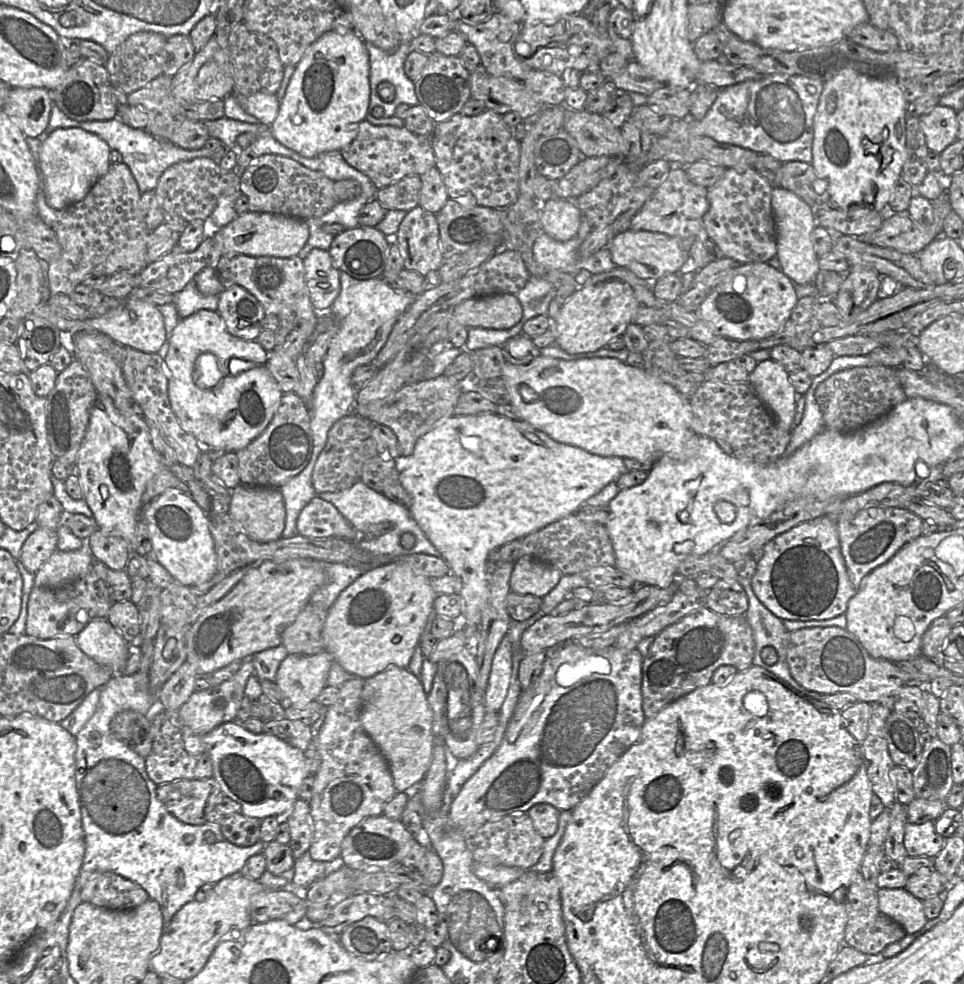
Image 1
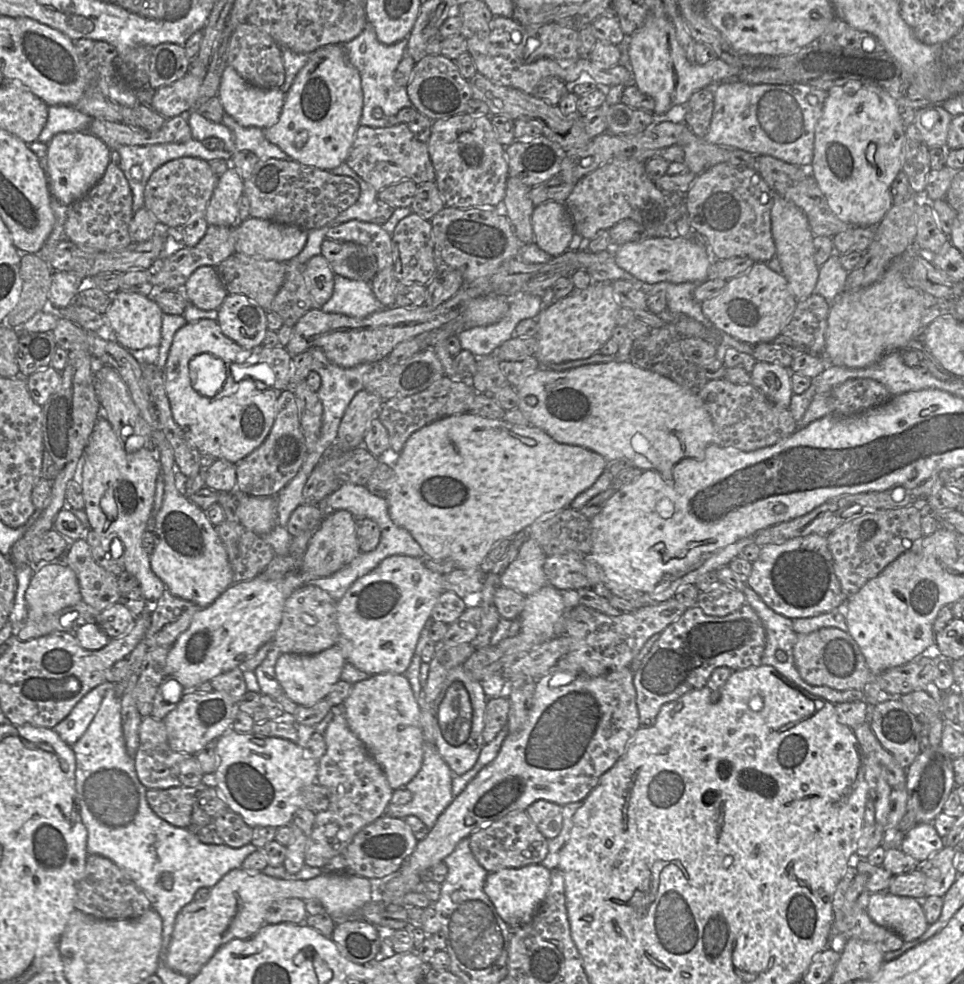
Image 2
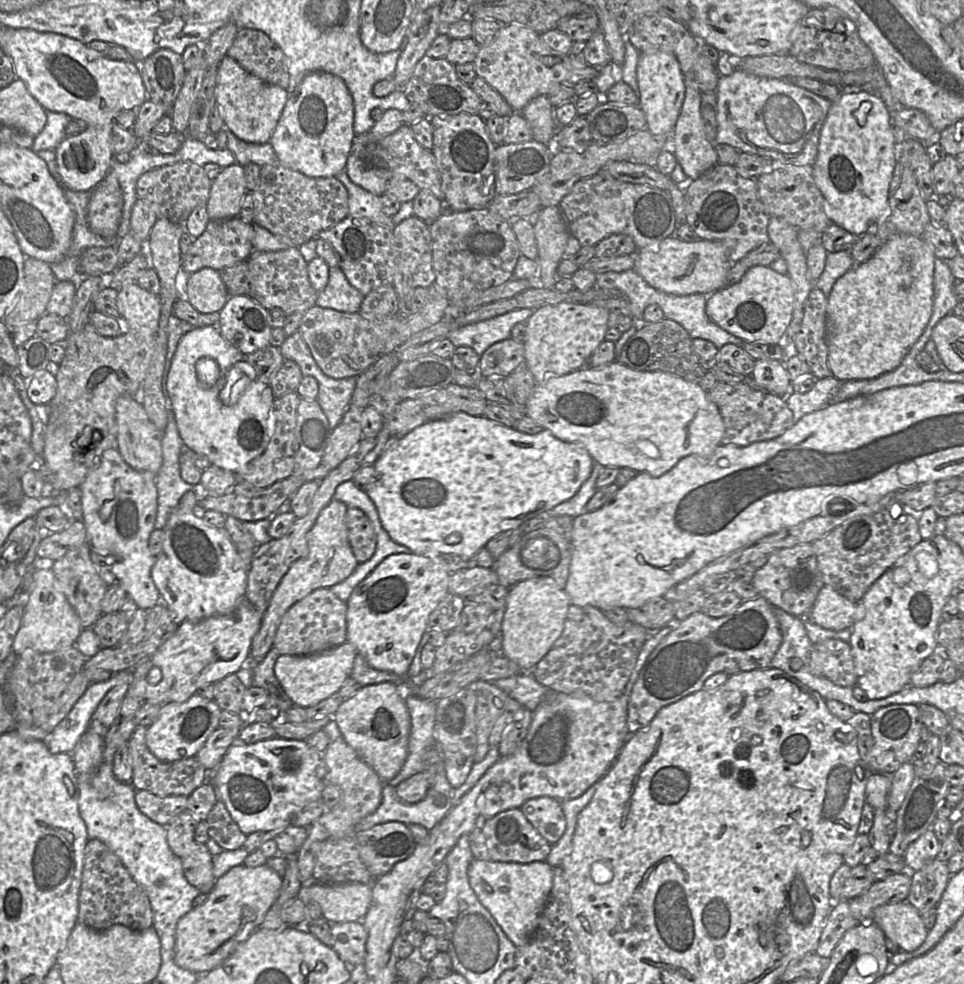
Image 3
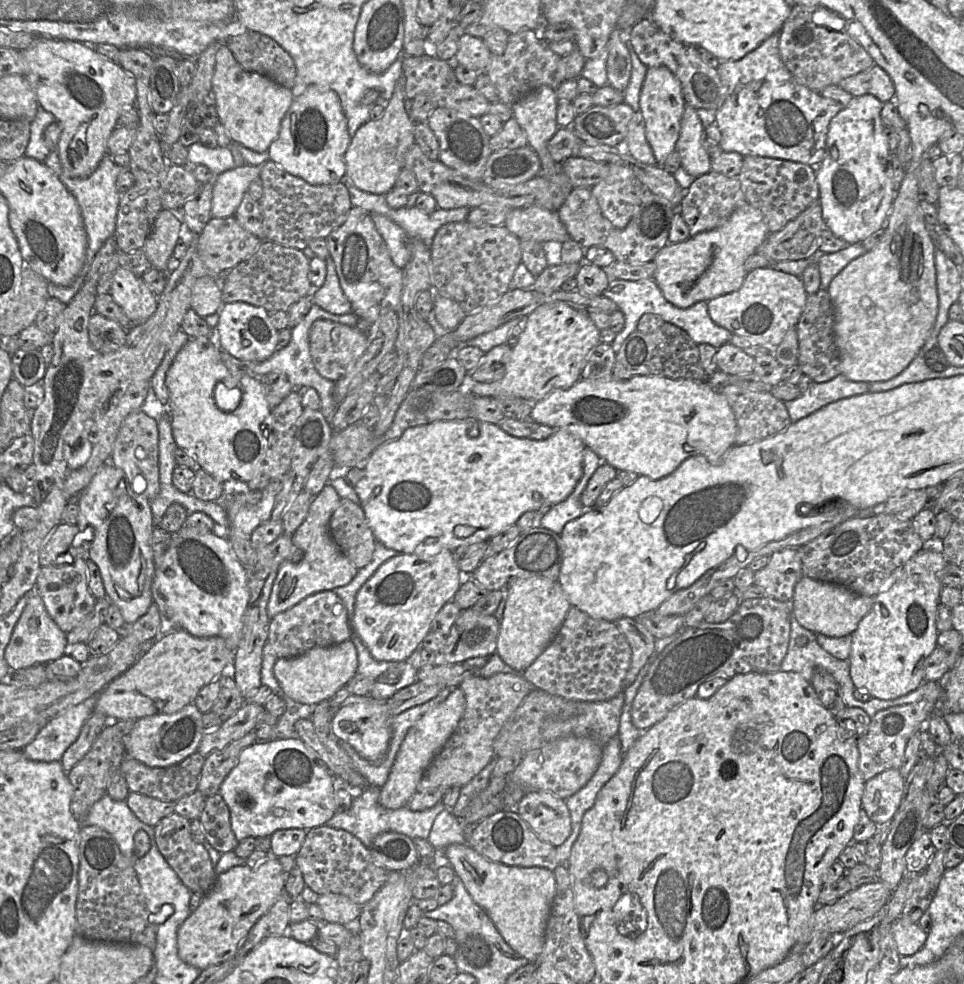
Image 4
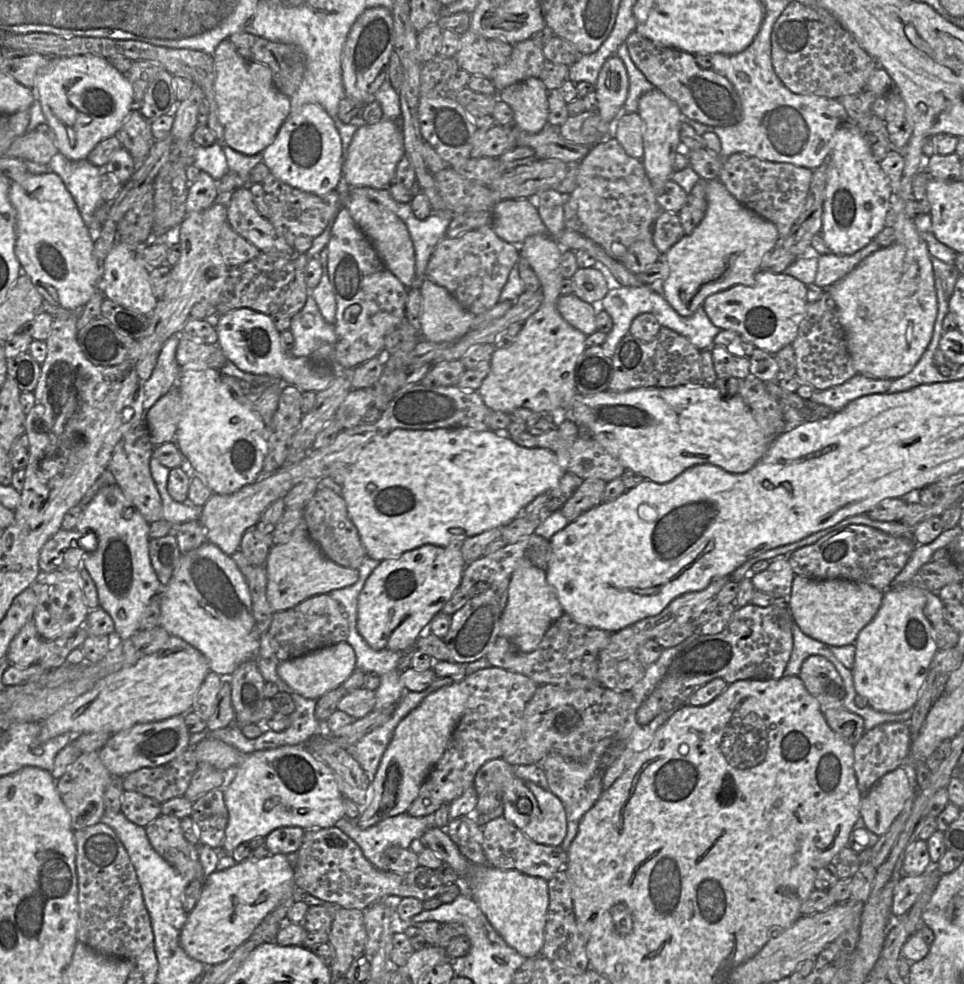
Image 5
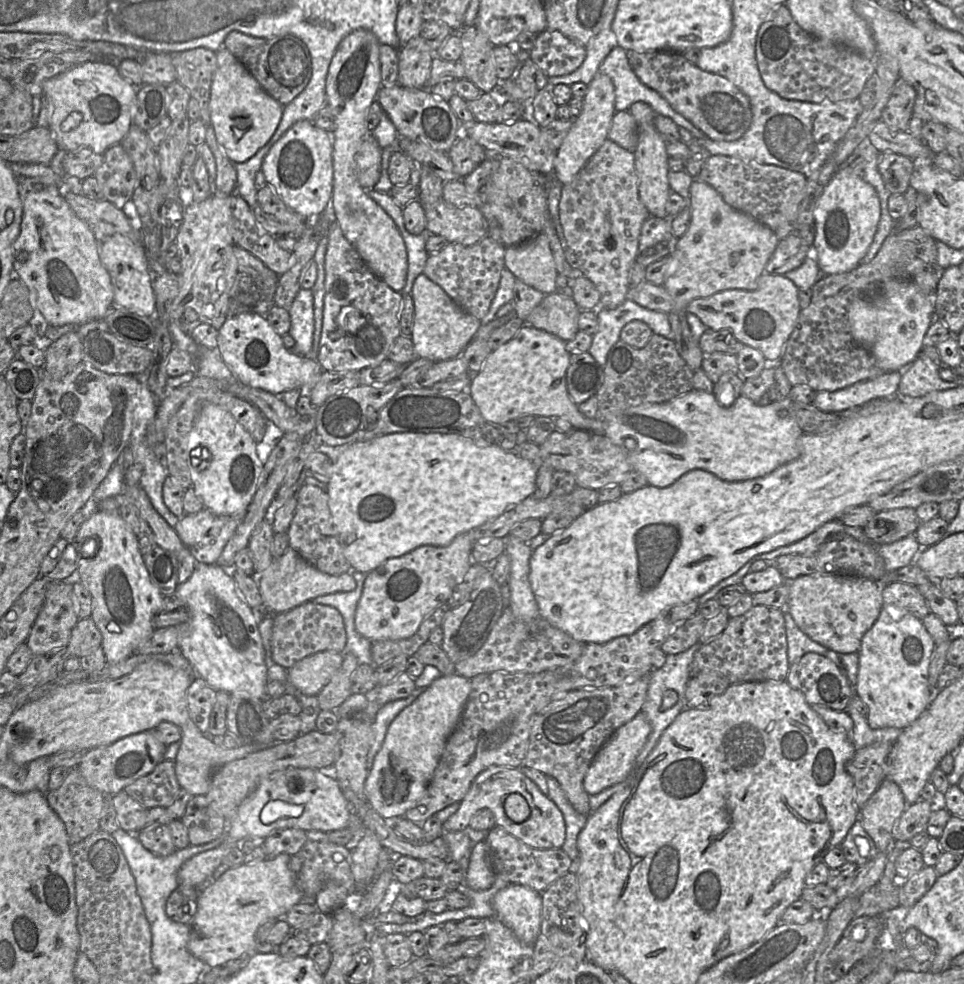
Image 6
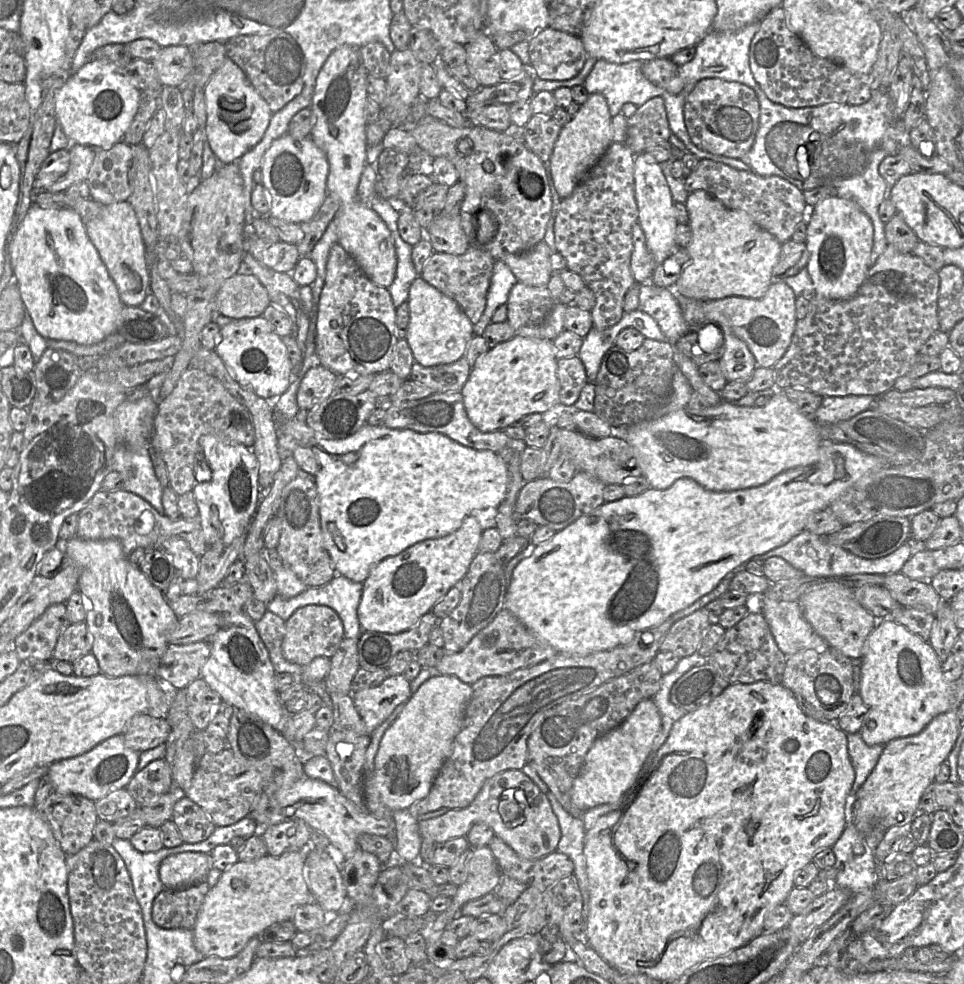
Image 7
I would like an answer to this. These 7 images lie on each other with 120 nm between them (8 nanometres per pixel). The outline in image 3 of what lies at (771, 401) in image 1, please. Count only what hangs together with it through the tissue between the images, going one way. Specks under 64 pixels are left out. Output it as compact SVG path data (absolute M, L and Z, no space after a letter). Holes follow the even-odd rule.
M755 360L752 378L769 393L780 397L786 397L791 389L786 363L779 360Z

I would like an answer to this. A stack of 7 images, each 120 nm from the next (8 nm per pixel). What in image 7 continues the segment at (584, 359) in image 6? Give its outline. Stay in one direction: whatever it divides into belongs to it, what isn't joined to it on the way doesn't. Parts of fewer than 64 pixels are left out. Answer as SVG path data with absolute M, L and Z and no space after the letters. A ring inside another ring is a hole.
M578 355L558 359L557 378L560 405L574 405L588 383L585 366Z

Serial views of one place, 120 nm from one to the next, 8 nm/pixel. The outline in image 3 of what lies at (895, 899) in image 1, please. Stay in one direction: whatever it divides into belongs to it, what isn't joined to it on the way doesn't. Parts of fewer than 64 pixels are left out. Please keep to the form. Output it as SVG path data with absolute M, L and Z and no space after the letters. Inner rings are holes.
M908 901L875 908L872 921L900 951L913 952L925 941L929 930L921 913Z

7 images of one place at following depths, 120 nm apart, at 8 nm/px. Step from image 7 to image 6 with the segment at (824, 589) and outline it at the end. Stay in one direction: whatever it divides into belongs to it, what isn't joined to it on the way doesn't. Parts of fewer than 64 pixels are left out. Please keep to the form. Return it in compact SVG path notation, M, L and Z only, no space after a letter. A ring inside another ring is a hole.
M811 574L789 582L786 610L797 627L810 639L838 654L859 652L862 638L884 608L882 585L862 577Z

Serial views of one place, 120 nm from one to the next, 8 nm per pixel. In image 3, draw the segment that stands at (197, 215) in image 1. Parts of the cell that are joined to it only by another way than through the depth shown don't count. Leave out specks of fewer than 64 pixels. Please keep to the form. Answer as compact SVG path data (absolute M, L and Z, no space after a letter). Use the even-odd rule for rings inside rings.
M180 161L143 173L137 180L138 198L147 201L158 218L167 218L175 223L185 222L193 209L207 204L212 180L203 166L191 161Z

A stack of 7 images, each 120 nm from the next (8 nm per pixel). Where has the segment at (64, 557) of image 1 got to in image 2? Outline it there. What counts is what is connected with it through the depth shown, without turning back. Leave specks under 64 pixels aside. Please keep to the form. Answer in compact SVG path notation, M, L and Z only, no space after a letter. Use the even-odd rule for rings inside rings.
M63 561L35 567L25 600L27 619L34 621L75 606L82 600L75 572Z

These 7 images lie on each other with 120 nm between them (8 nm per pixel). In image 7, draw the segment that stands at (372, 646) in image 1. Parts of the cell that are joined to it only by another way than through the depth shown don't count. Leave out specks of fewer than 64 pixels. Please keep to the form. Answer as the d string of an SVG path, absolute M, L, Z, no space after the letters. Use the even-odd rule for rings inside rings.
M478 514L464 518L461 526L449 535L420 541L396 556L387 557L378 563L363 583L363 593L358 606L358 619L363 631L397 634L411 629L420 618L431 612L433 606L447 592L457 586L466 575L470 564L479 552L479 543L487 524Z

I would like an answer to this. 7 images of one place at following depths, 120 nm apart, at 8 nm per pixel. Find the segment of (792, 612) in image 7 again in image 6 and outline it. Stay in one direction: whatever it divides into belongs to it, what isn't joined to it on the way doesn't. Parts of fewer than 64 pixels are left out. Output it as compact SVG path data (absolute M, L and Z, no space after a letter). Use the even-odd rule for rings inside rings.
M785 609L783 610L785 629L787 637L787 656L790 665L798 662L806 653L817 653L827 657L838 665L847 676L846 669L841 662L840 655L835 651L828 649L819 643L810 639L796 625L791 614Z

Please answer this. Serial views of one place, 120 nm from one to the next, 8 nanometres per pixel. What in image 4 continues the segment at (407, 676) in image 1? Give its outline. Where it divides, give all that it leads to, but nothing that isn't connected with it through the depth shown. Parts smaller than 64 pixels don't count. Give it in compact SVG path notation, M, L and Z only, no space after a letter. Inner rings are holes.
M350 695L334 712L331 730L339 742L348 743L362 758L370 762L381 762L389 749L391 740L391 716L386 701L369 695Z

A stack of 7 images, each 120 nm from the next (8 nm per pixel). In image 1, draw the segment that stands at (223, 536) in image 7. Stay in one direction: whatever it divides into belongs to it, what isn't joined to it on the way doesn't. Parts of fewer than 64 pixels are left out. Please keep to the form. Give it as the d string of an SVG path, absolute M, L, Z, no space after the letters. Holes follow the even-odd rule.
M202 309L180 320L173 330L165 357L168 396L180 425L197 439L201 452L207 451L208 447L237 452L267 428L284 394L266 366L267 360L268 352L259 343L231 335L217 311ZM204 353L217 357L223 375L220 382L209 389L199 388L194 381L195 363ZM233 358L252 362L255 366L231 375L229 363Z

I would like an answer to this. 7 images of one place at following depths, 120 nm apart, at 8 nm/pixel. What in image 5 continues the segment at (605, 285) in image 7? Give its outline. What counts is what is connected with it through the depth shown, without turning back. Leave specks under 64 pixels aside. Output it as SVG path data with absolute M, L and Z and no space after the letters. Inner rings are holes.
M613 137L608 139L607 141L603 141L599 144L592 146L588 155L580 161L580 167L577 176L577 186L570 194L570 197L572 197L577 203L577 215L582 224L582 234L594 241L595 243L599 244L609 256L616 260L617 258L623 256L626 253L627 248L631 244L638 240L646 238L648 232L651 232L652 230L653 234L653 224L661 211L658 203L656 202L652 184L647 177L642 162L636 158L629 156L620 145L620 143Z

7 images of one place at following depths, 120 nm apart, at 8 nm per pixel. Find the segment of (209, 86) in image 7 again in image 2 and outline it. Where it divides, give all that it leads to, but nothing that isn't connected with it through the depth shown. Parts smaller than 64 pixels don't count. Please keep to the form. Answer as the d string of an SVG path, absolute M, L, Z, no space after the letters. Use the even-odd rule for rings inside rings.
M227 65L223 71L218 97L224 112L243 127L257 127L265 130L275 125L280 117L285 95L280 89L262 89L246 82L237 71Z

